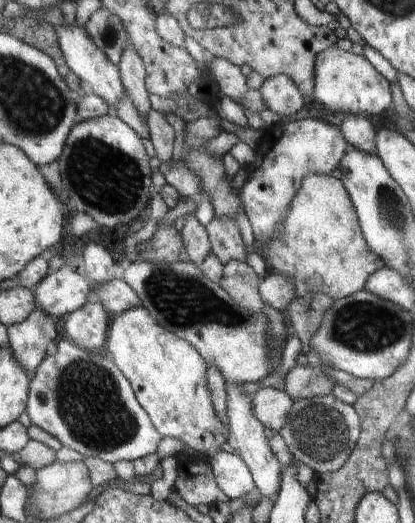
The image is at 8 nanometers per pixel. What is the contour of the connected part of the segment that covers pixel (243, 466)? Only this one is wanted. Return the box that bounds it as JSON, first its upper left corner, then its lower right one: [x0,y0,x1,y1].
[208,447,256,500]

